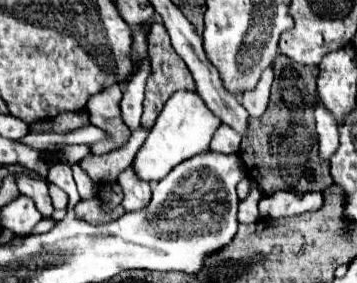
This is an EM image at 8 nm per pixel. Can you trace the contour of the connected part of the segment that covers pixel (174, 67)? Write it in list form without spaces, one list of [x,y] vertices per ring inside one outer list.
[[[152,23],[146,37],[148,37],[148,53],[150,53],[150,59],[152,59],[152,71],[150,71],[150,77],[148,77],[148,83],[146,83],[146,99],[144,99],[142,125],[150,127],[156,121],[156,117],[160,115],[164,103],[170,99],[170,95],[174,91],[180,91],[180,89],[194,91],[196,87],[194,87],[194,79],[192,79],[190,69],[186,67],[182,57],[174,51],[174,47],[170,45],[170,37],[168,37],[168,31],[164,29],[164,25]]]

